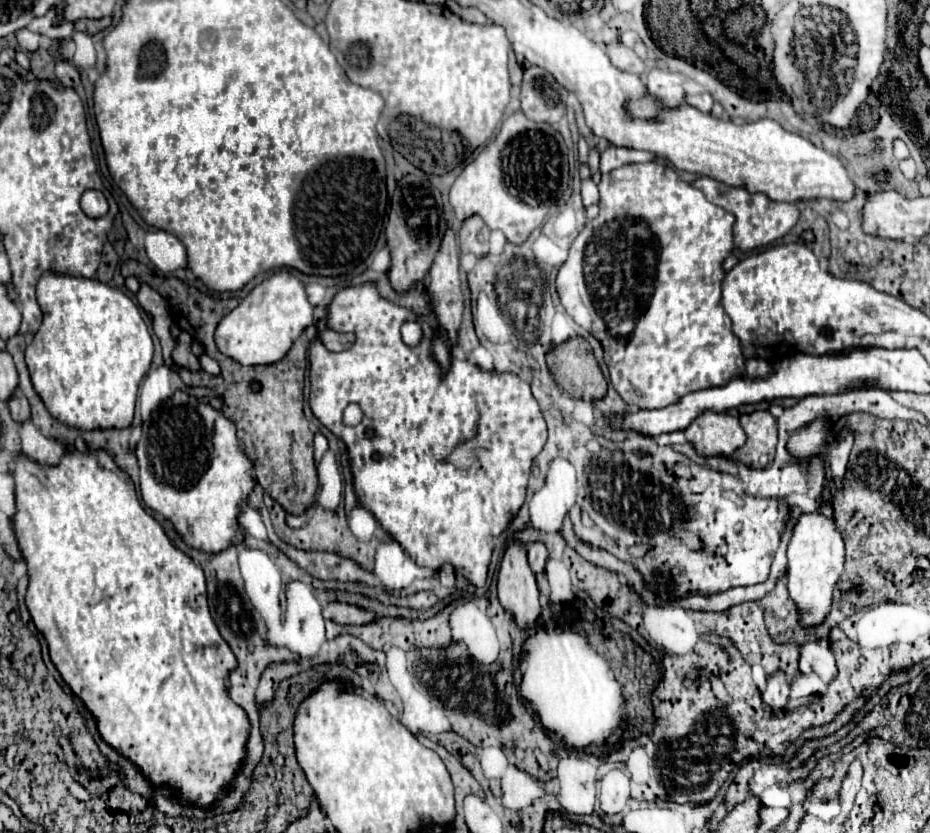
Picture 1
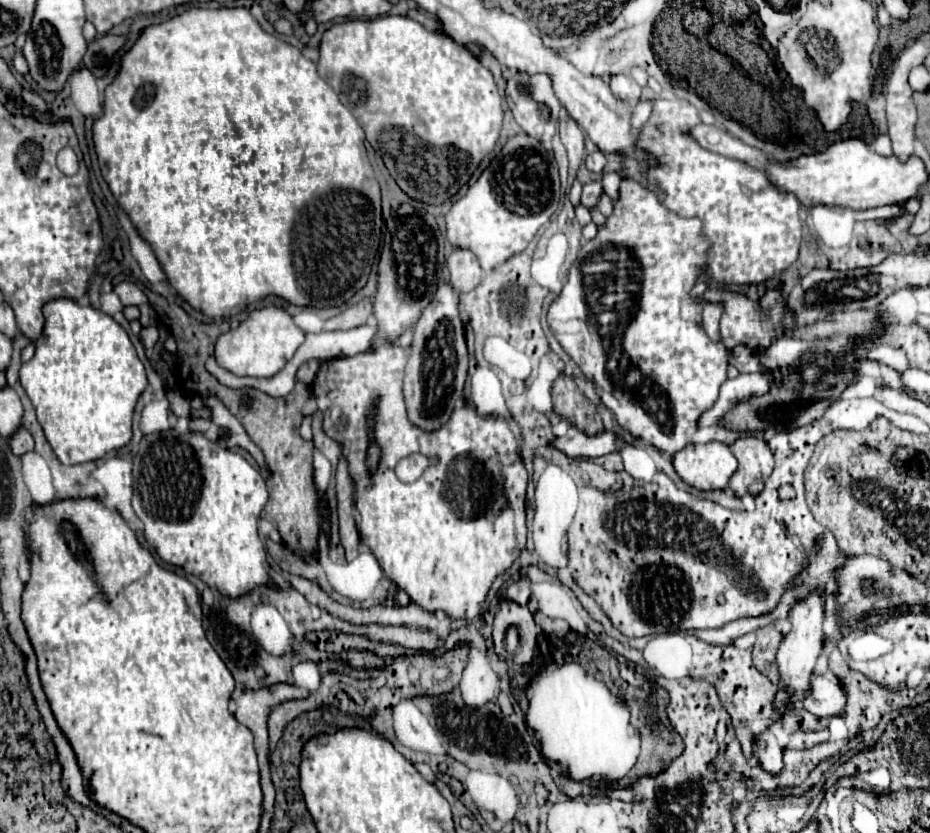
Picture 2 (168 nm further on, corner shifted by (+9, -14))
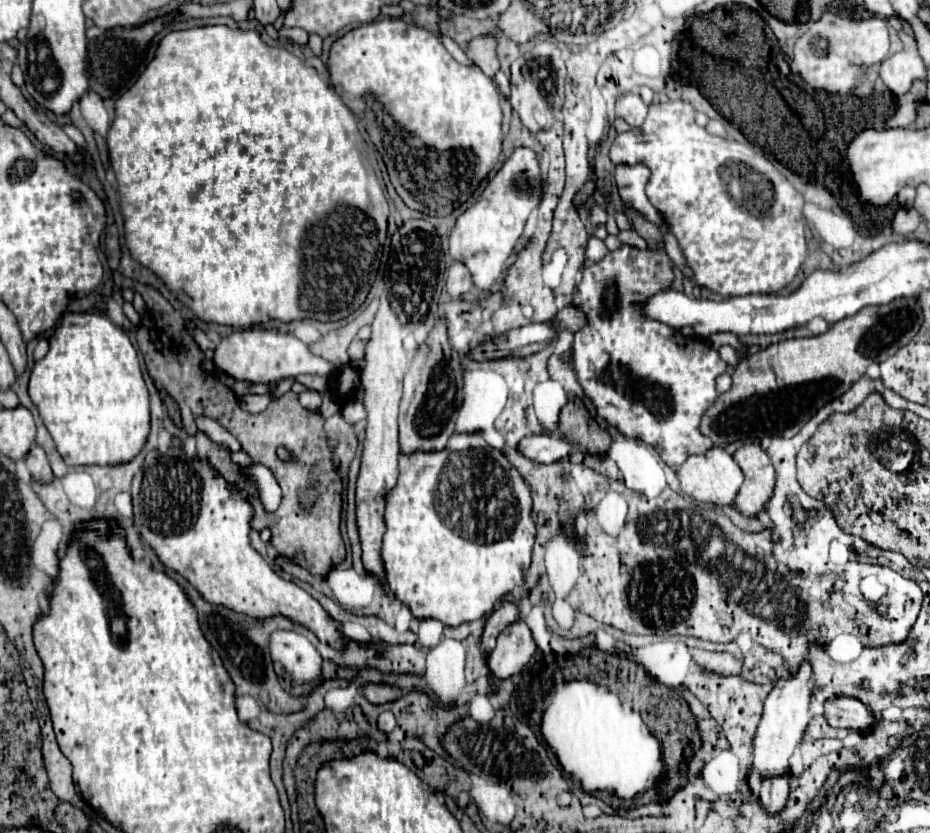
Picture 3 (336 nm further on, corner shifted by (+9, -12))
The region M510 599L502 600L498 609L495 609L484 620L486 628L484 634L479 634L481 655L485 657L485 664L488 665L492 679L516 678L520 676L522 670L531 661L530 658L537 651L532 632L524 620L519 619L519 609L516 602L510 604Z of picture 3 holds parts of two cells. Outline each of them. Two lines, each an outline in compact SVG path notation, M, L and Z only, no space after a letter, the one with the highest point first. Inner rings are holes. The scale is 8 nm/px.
M510 599L502 600L498 609L495 609L484 620L486 628L484 634L479 634L481 655L487 658L496 647L497 639L499 639L502 631L519 619L519 609L516 602L510 604Z
M518 619L502 631L496 647L485 659L485 664L488 665L492 679L516 678L536 651L530 628L524 620Z

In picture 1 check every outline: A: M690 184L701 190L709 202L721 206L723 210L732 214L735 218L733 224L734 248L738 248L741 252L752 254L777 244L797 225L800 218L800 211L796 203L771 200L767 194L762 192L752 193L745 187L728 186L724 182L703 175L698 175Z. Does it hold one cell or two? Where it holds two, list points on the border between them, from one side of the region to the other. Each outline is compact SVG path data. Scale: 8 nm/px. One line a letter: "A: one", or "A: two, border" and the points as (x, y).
A: one

